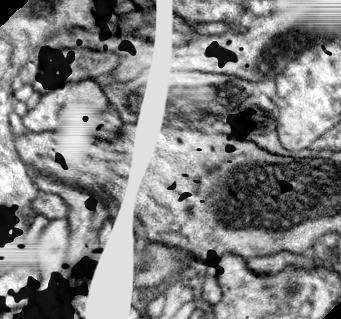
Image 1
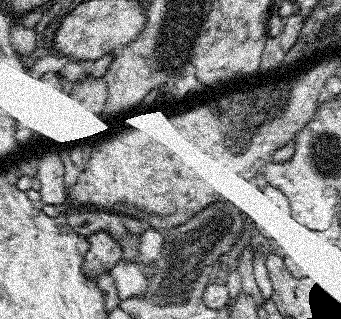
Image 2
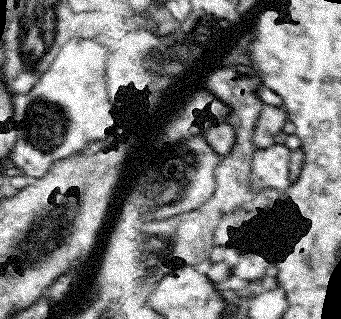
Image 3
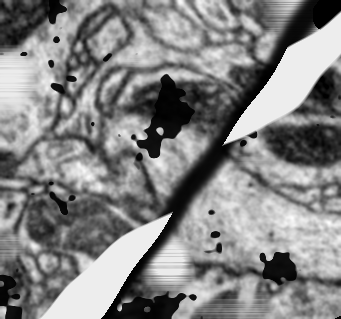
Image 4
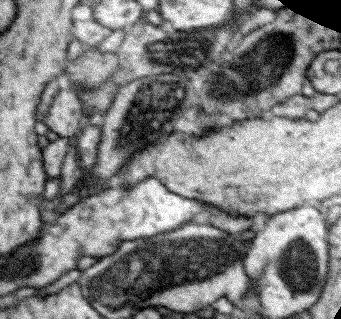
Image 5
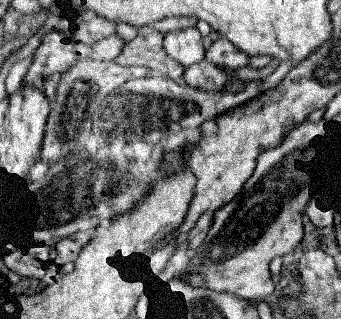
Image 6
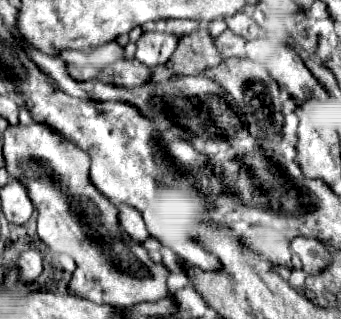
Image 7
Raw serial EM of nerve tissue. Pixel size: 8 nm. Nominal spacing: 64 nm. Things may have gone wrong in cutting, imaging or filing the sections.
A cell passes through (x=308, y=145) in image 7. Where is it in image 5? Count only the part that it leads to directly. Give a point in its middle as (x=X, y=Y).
(x=196, y=6)

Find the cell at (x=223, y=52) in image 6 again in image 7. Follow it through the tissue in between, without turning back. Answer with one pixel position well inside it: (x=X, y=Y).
(x=108, y=54)

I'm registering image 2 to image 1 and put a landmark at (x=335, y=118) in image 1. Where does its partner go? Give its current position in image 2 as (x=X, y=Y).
(x=258, y=42)

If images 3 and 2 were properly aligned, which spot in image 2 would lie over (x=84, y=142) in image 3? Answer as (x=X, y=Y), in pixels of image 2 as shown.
(x=290, y=151)

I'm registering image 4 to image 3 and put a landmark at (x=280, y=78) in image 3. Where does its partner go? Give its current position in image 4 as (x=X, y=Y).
(x=49, y=109)

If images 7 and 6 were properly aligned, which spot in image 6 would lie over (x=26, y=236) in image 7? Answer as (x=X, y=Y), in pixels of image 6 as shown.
(x=312, y=236)

